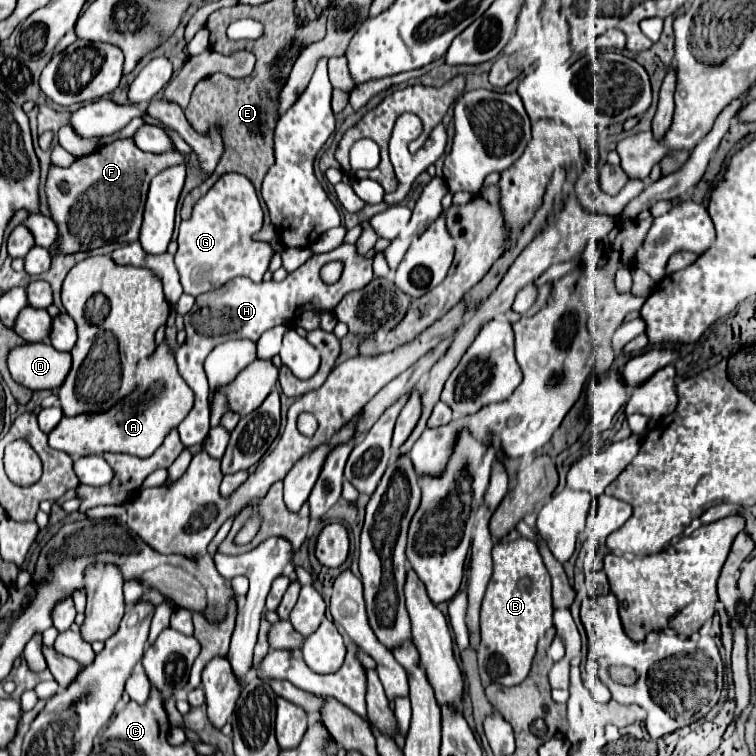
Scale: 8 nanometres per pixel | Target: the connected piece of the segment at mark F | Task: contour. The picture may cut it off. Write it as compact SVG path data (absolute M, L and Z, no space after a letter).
M121 138L99 150L77 158L69 168L51 166L47 174L47 200L53 220L59 228L59 240L51 254L79 252L105 246L109 242L129 244L139 240L143 222L143 208L147 200L147 186L153 176L175 164L187 164L177 150L167 154L151 154L137 148L135 140Z

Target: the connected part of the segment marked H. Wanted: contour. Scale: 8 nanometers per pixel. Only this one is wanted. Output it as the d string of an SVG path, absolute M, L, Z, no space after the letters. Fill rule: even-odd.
M343 244L327 254L313 254L301 268L291 272L283 282L261 282L255 284L247 278L235 278L227 282L225 286L205 292L195 300L195 306L185 314L185 332L187 340L181 348L177 348L177 364L179 374L187 380L191 390L195 392L195 406L189 412L189 416L177 426L177 432L181 436L181 442L189 446L203 444L207 432L209 432L209 396L211 388L203 370L203 362L209 356L209 352L227 340L253 340L257 342L263 332L277 324L287 324L295 320L301 314L303 306L311 306L315 312L333 312L335 304L351 292L365 288L371 280L375 280L373 274L373 256L359 254L355 244ZM329 262L341 262L343 274L335 284L325 284L321 280L321 268Z

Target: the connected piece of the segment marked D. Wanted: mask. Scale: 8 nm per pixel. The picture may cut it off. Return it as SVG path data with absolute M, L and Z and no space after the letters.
M49 342L25 344L11 350L9 372L15 382L31 390L55 390L71 370L71 356L55 350Z

